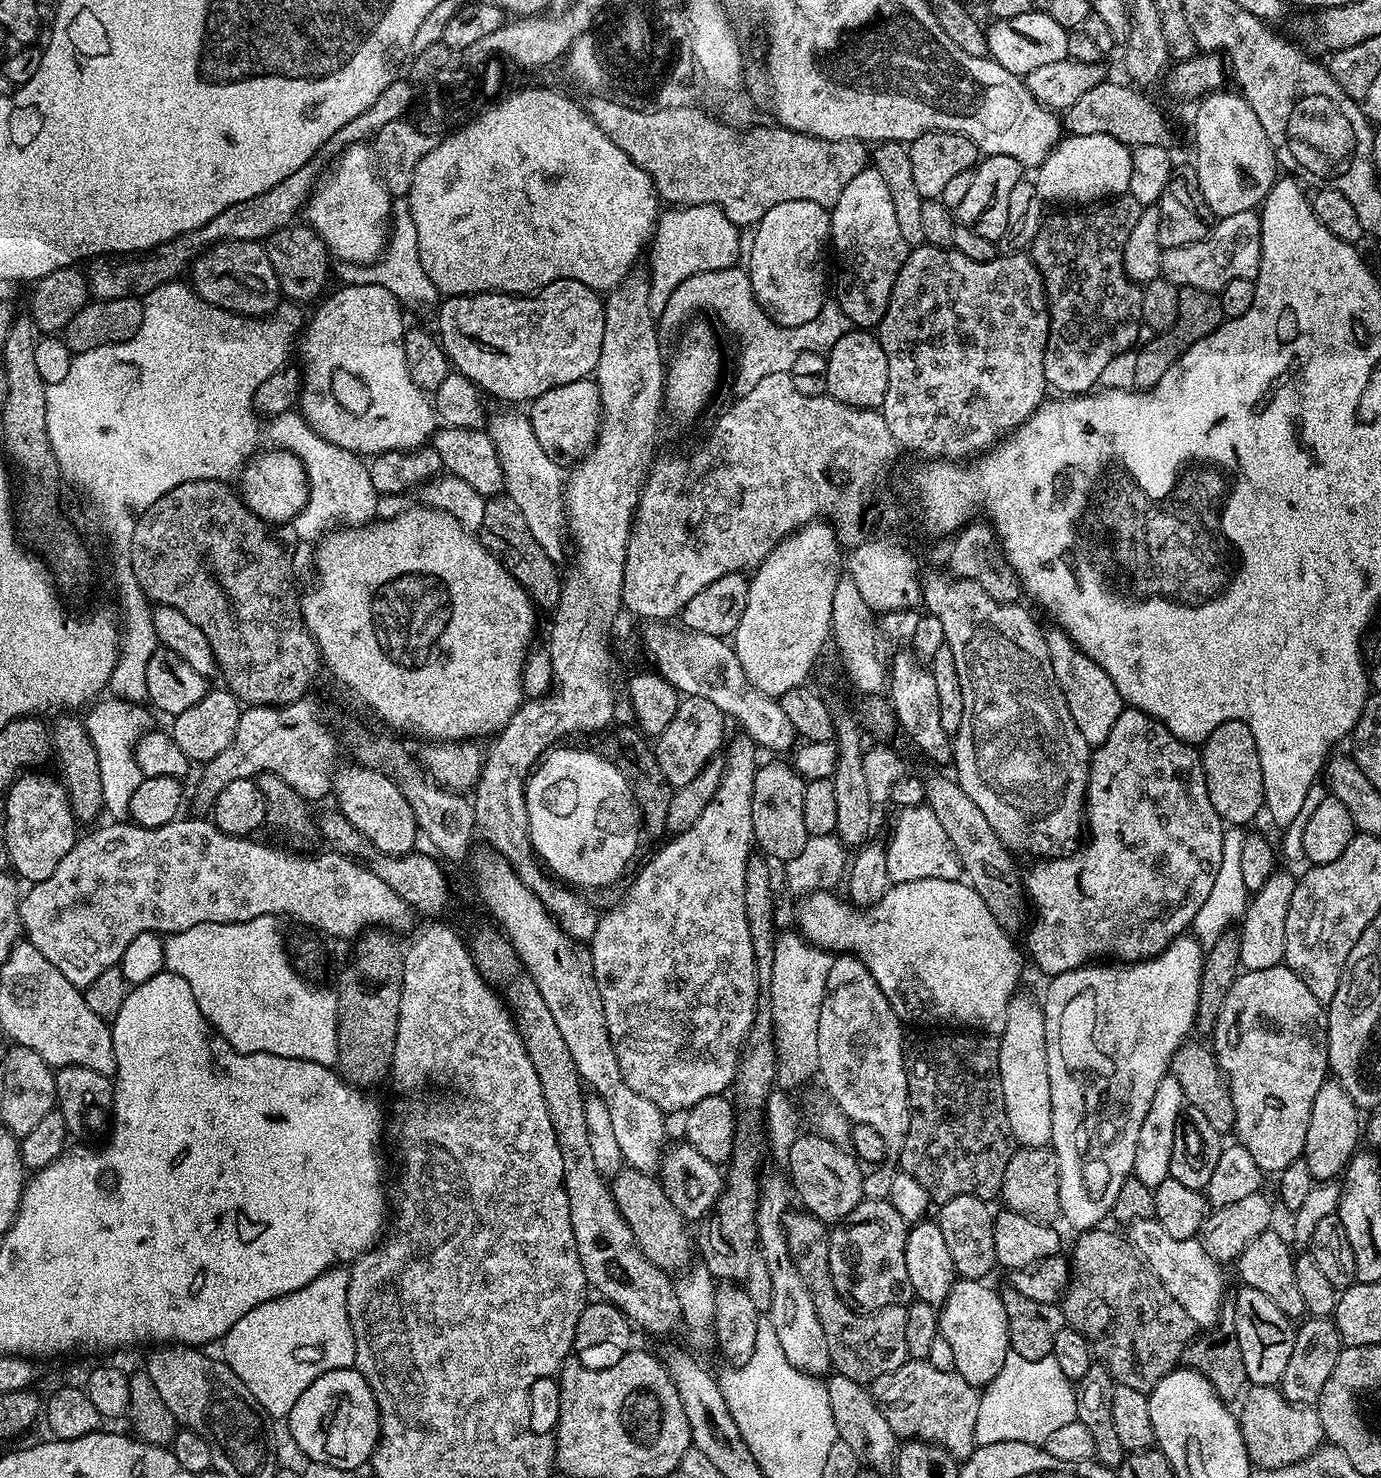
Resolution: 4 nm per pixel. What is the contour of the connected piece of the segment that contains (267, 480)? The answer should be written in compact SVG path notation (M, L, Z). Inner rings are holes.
M261 451L244 465L244 470L238 477L238 491L250 511L267 520L269 524L280 526L283 520L295 521L296 516L306 506L308 475L300 459L292 452L271 451Z

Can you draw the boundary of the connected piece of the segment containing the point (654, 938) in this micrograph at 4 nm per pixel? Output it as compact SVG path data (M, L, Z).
M738 734L732 740L729 739L726 744L726 753L723 757L724 773L722 774L721 784L717 788L717 792L710 802L706 803L706 808L702 811L701 817L698 818L694 826L690 827L690 830L686 830L685 833L680 835L673 835L668 841L669 844L641 870L636 876L636 881L632 884L632 889L628 892L628 897L621 902L617 908L612 908L608 913L603 913L600 916L598 926L594 930L590 941L590 951L592 954L592 973L594 978L598 982L598 994L602 994L602 1010L606 1010L606 1030L610 1030L610 1042L614 1046L614 1054L618 1058L618 1066L622 1070L622 1078L626 1078L626 1082L630 1086L630 1090L638 1090L638 1094L642 1094L642 1098L650 1098L650 1102L654 1102L654 1106L658 1106L660 1111L665 1114L671 1114L671 1112L683 1113L685 1110L693 1108L698 1102L702 1102L702 1098L710 1098L711 1096L718 1096L727 1093L732 1087L732 1079L736 1077L736 1067L738 1066L738 1058L740 1057L740 1048L744 1044L744 1039L748 1037L748 1031L750 1026L754 1022L754 1014L756 1013L756 998L760 991L758 990L756 982L756 963L754 962L754 946L752 945L752 939L750 938L750 926L746 922L746 866L748 865L749 856L754 852L754 837L752 834L752 815L750 814L750 802L752 801L752 791L754 790L754 774L758 767L758 759L756 760L756 754L758 754L758 748L754 744L751 738L745 734Z

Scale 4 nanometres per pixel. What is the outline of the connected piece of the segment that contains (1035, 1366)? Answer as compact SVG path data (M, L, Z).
M1009 1351L1002 1370L998 1370L998 1378L980 1392L978 1422L974 1426L977 1445L994 1442L1043 1445L1051 1432L1077 1419L1076 1389L1077 1385L1062 1374L1052 1355L1031 1360Z

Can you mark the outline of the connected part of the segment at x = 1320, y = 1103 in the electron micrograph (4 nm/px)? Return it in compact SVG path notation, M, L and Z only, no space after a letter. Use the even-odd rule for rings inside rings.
M1325 1078L1318 1086L1314 1106L1310 1106L1310 1126L1302 1159L1310 1166L1313 1181L1336 1180L1348 1167L1362 1144L1362 1112L1334 1078ZM1361 1116L1361 1120L1360 1120Z

